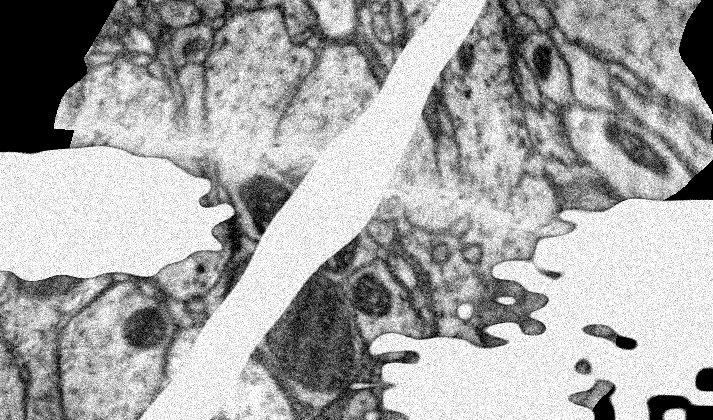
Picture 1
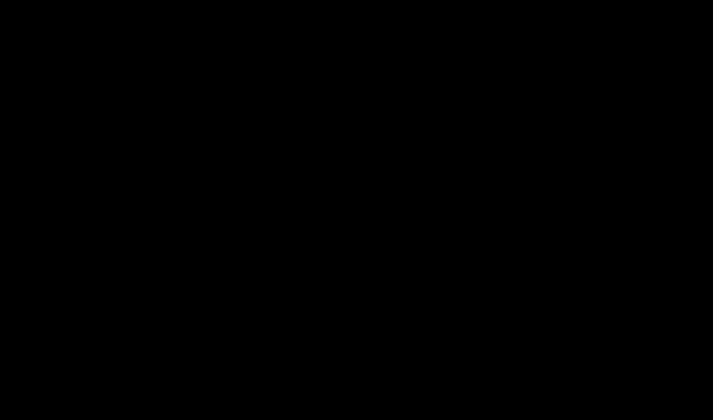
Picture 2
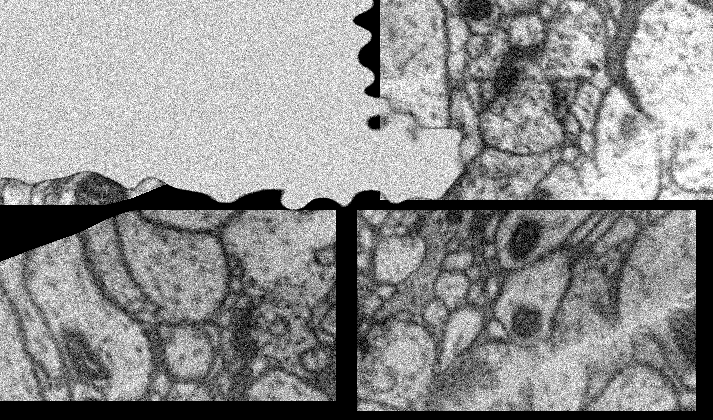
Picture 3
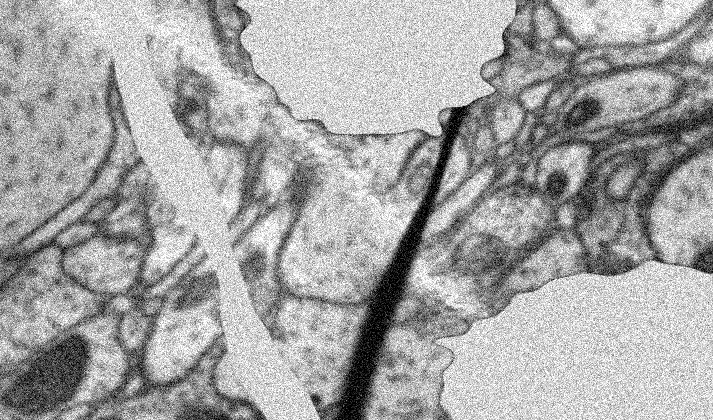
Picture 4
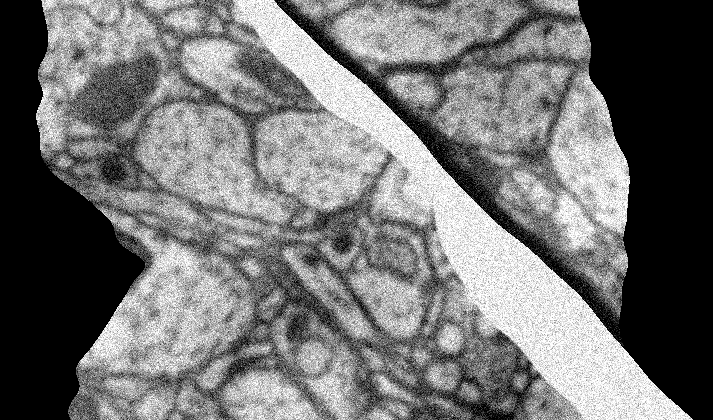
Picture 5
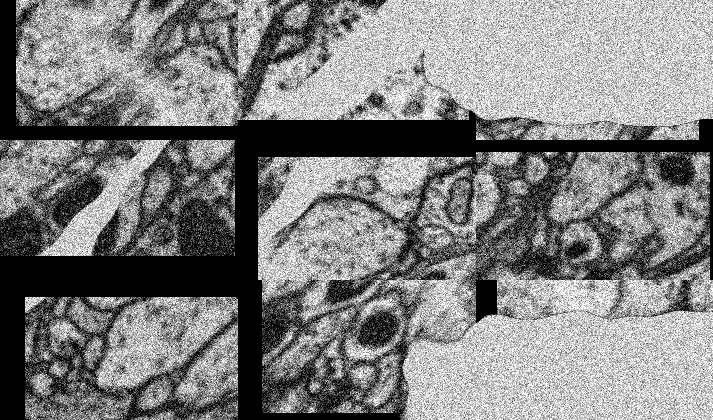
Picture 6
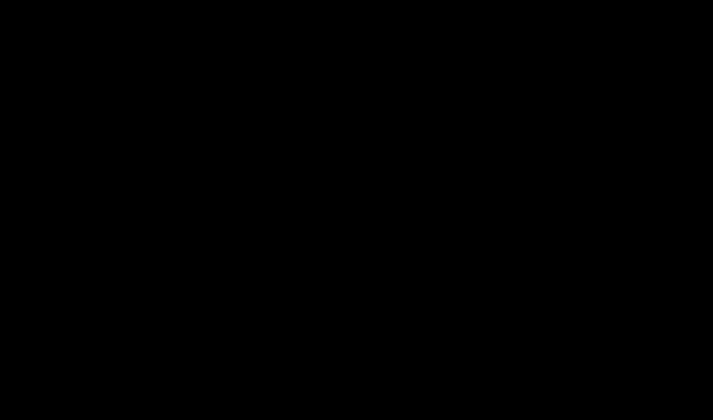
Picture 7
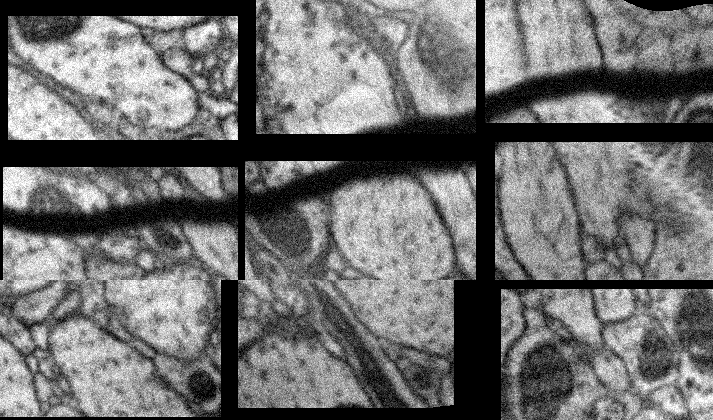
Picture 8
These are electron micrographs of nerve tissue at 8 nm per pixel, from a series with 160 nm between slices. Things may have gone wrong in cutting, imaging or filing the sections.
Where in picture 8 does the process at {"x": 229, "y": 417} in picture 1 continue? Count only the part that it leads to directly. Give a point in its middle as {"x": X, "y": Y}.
{"x": 158, "y": 289}

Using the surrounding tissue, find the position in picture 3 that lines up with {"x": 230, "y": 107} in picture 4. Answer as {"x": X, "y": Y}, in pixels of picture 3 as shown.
{"x": 131, "y": 393}

